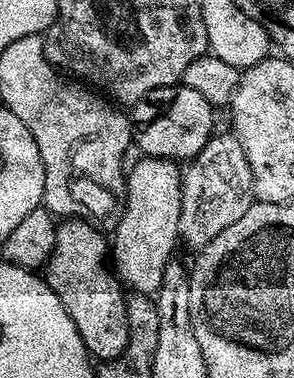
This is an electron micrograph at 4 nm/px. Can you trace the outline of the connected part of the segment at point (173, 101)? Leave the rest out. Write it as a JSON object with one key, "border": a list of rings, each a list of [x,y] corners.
{"border":[[[175,83],[170,88],[151,90],[131,108],[131,140],[137,144],[145,156],[158,156],[161,160],[188,162],[207,146],[209,137],[214,135],[214,105],[191,90],[183,83]]]}

